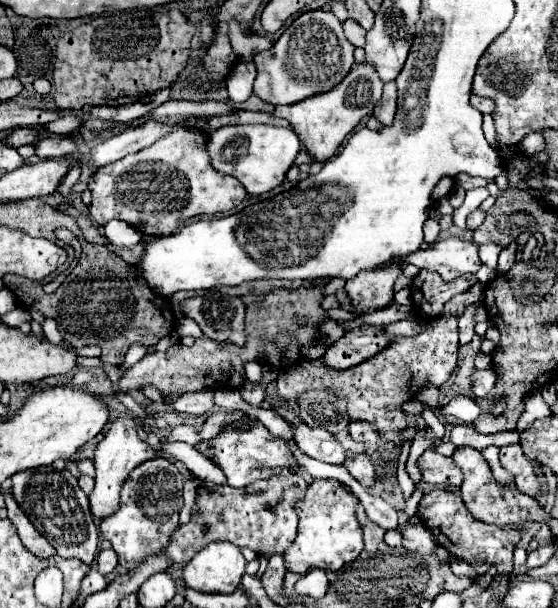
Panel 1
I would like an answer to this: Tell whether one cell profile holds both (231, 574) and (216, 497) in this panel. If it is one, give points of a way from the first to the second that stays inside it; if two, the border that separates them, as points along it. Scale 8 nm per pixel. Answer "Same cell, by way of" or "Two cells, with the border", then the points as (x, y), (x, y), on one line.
Two cells, with the border (187, 563), (195, 557), (195, 554), (198, 554), (211, 542), (229, 541), (241, 548)

